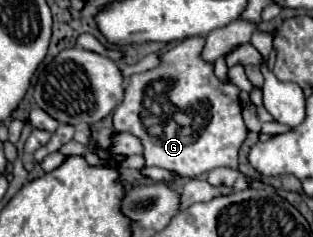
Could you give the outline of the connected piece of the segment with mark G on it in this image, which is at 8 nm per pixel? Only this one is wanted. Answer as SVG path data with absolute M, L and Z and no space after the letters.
M189 37L177 47L165 51L161 55L161 65L137 73L129 77L125 99L119 109L113 113L113 127L115 131L131 133L141 139L143 143L143 157L147 167L161 167L169 173L175 173L181 179L195 179L203 173L209 173L215 167L231 167L237 169L237 153L243 141L247 139L247 127L243 123L241 115L241 103L239 103L239 87L233 83L221 83L215 73L213 65L207 65L199 53L203 49L201 37Z

